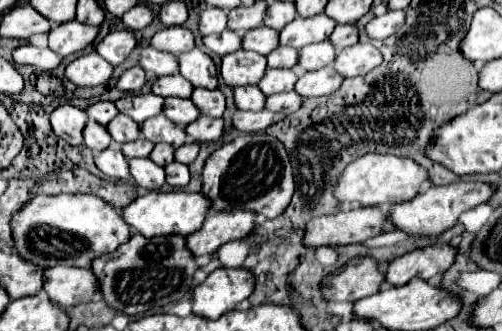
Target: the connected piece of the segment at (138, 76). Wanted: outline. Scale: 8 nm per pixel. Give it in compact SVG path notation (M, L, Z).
M133 66L129 70L125 70L121 74L121 78L117 80L115 88L121 92L139 92L141 86L145 84L145 72L141 66Z

